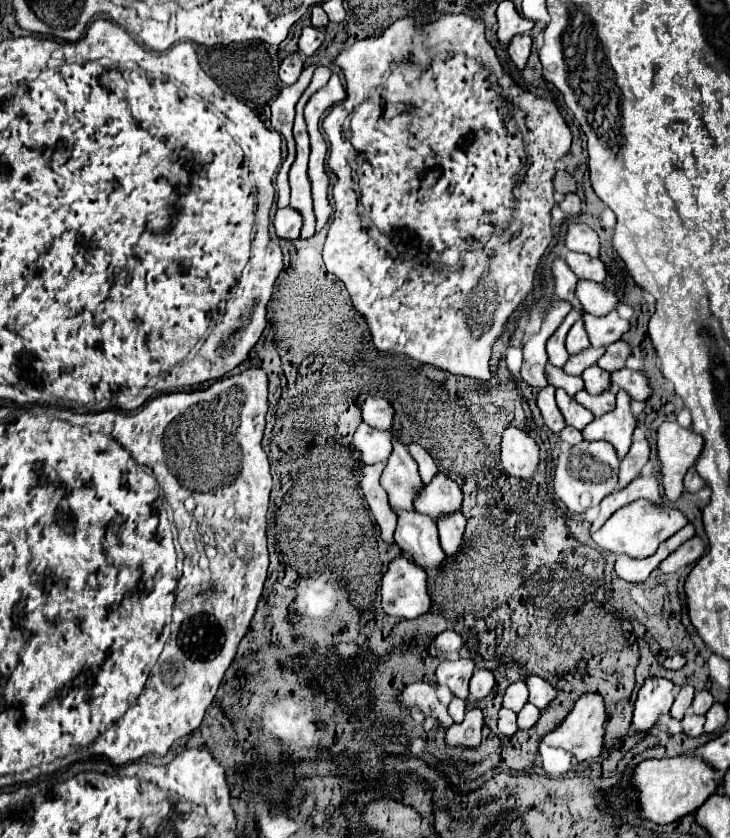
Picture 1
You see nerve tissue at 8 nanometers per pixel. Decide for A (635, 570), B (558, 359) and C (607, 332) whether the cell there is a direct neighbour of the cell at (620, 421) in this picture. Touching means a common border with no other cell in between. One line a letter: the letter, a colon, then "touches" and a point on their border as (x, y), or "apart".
A: apart
B: apart
C: apart

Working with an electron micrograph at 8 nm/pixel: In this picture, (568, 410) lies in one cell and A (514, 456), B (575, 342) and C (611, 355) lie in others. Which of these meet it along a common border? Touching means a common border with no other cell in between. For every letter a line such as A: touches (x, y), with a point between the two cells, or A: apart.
A: apart
B: apart
C: apart

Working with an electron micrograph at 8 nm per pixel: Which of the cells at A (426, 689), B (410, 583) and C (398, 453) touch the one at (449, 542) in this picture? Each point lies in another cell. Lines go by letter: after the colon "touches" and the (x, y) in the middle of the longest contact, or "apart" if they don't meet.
A: apart
B: apart
C: apart

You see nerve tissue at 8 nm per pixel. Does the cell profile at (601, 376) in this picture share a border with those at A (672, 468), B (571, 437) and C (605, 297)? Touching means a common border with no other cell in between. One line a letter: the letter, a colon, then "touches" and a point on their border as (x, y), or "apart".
A: apart
B: apart
C: apart

